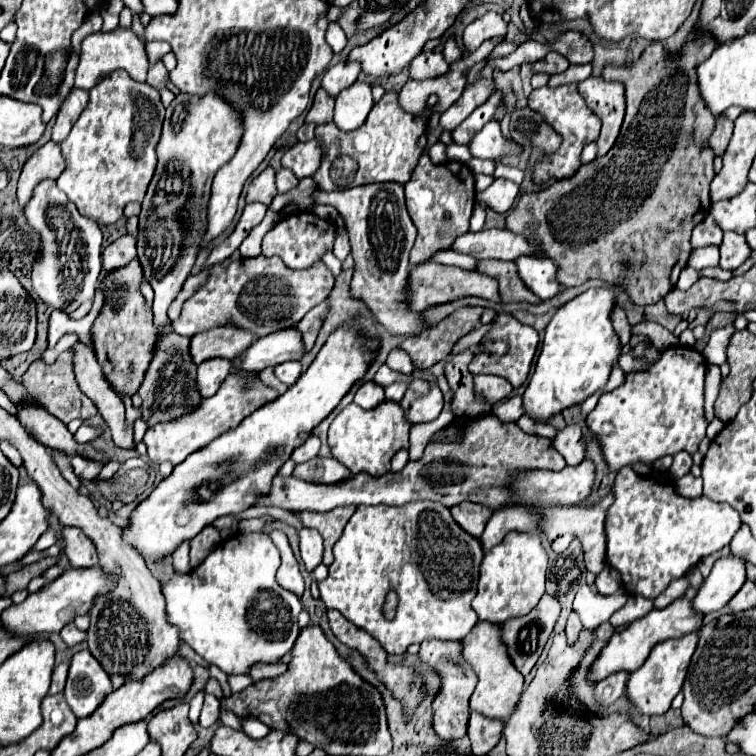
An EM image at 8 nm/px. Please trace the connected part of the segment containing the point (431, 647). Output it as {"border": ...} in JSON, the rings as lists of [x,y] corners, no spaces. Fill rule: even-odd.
{"border":[[[423,641],[421,643],[421,651],[419,651],[421,661],[427,663],[429,667],[437,669],[441,679],[443,679],[443,689],[441,689],[439,697],[433,701],[433,727],[439,733],[439,737],[445,739],[445,741],[459,739],[459,737],[467,735],[469,697],[471,697],[471,693],[475,689],[475,683],[477,683],[477,675],[473,673],[471,665],[463,659],[461,649],[463,649],[461,641],[451,641],[451,643],[429,643],[429,641]]]}

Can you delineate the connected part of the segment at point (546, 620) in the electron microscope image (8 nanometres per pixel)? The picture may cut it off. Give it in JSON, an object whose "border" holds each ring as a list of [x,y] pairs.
{"border":[[[543,595],[527,617],[511,619],[501,627],[501,641],[507,647],[511,663],[521,675],[527,675],[537,663],[559,617],[559,611],[561,607],[557,599]]]}

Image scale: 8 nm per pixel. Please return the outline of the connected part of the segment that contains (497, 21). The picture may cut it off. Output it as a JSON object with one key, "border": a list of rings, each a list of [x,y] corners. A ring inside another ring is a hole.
{"border":[[[485,13],[481,19],[475,19],[471,25],[464,30],[462,41],[465,51],[475,51],[483,41],[499,37],[505,39],[507,35],[507,23],[497,13]]]}

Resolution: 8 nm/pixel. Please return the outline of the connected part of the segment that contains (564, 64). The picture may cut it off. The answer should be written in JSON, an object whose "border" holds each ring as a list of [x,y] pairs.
{"border":[[[547,53],[543,59],[539,59],[537,63],[533,63],[533,73],[545,71],[549,75],[555,75],[555,73],[563,73],[567,67],[569,67],[569,61],[563,55],[559,55],[559,53]]]}

